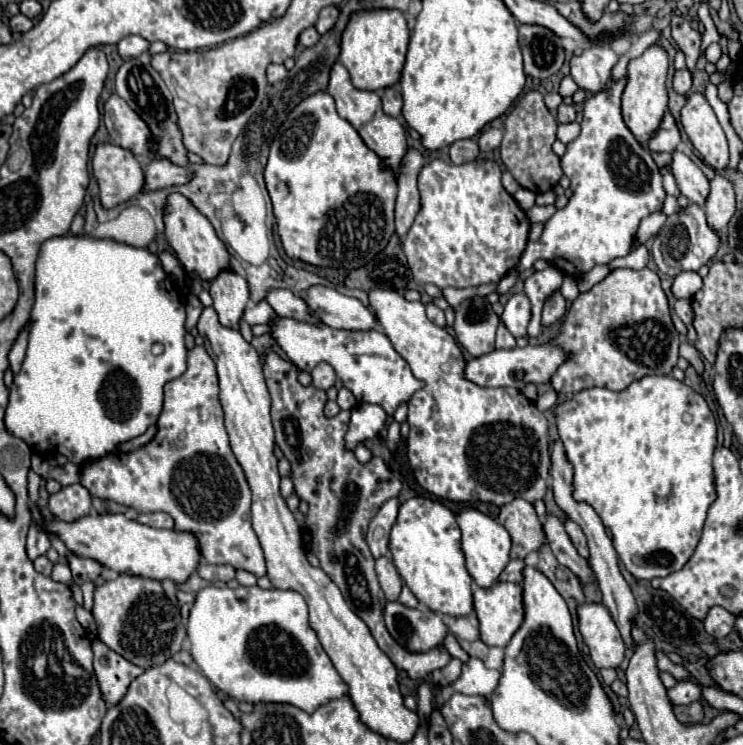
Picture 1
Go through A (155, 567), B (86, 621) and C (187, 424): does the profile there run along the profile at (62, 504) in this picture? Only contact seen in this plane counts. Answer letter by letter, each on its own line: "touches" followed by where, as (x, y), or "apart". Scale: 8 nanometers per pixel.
A: touches (69, 521)
B: apart
C: touches (86, 489)

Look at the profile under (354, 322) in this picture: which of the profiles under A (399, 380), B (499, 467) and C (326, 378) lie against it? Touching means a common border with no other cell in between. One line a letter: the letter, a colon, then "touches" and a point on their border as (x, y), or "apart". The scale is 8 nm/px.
A: touches (348, 329)
B: touches (374, 315)
C: apart

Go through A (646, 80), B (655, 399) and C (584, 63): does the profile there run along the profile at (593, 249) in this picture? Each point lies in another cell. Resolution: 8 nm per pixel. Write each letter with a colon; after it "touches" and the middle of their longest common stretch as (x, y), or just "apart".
A: touches (623, 119)
B: apart
C: touches (601, 89)

